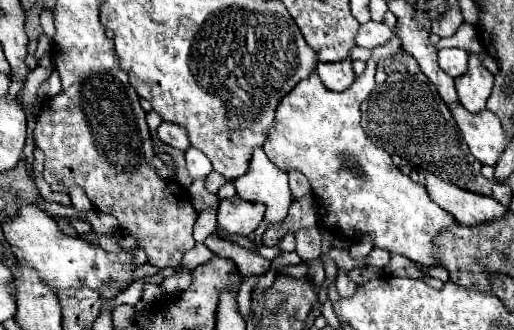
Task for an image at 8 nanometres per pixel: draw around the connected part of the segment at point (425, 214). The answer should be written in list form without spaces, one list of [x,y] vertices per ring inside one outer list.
[[[376,58],[366,62],[366,72],[360,78],[356,78],[354,84],[344,92],[330,92],[320,82],[318,74],[312,72],[280,102],[274,126],[264,142],[264,152],[270,158],[270,162],[280,166],[282,170],[300,170],[310,180],[322,208],[322,216],[318,222],[320,226],[346,240],[368,236],[372,238],[372,244],[376,248],[384,248],[390,254],[402,254],[426,268],[432,268],[438,266],[440,256],[440,248],[436,248],[434,244],[436,236],[456,226],[458,222],[452,214],[444,212],[428,196],[428,190],[422,184],[402,174],[400,168],[394,166],[390,154],[378,148],[360,128],[360,104],[374,90],[374,72],[376,72]]]

